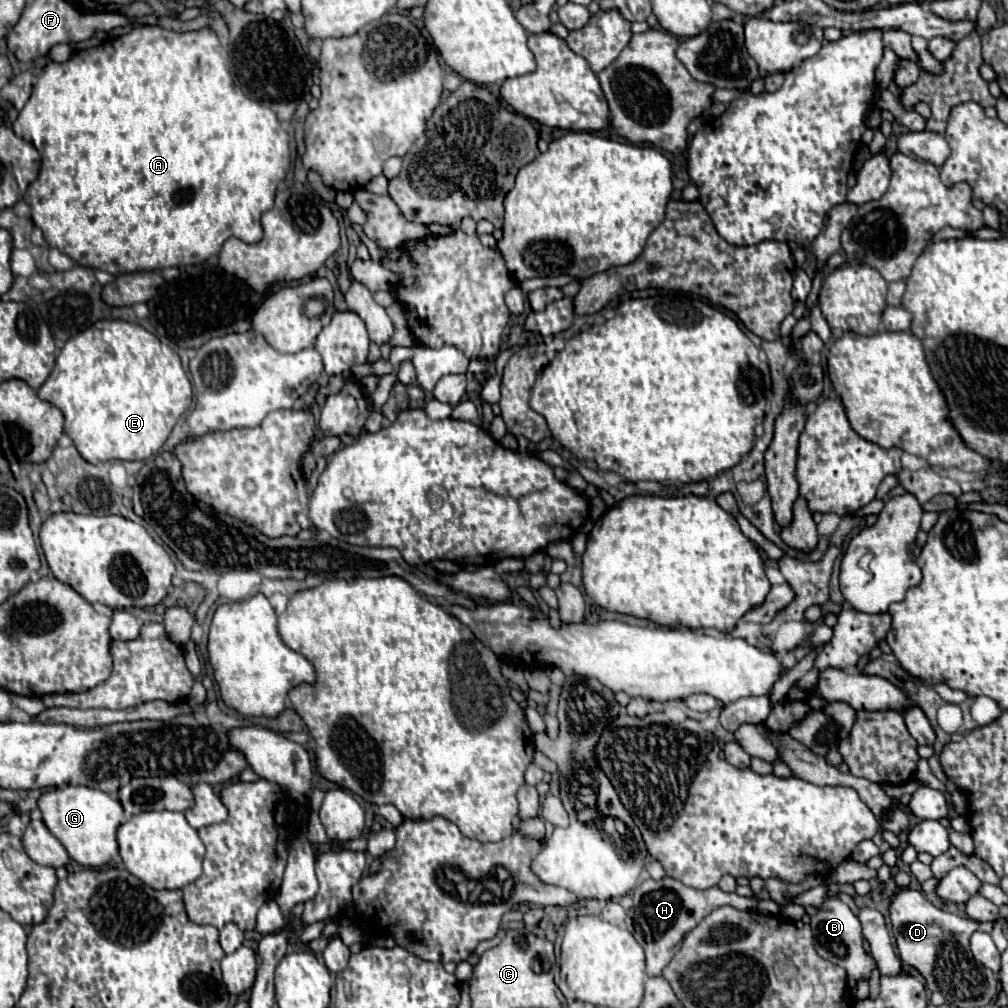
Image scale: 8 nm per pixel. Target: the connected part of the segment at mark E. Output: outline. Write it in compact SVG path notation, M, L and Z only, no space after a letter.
M99 320L67 340L55 360L53 372L39 388L39 398L63 412L65 434L87 462L99 464L107 460L147 460L157 454L181 414L191 406L193 386L181 366L179 354L167 344L161 344L143 326L125 320Z

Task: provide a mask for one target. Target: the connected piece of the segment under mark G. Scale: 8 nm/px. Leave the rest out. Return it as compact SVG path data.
M61 786L39 798L39 810L49 832L65 846L77 864L99 868L119 852L115 832L125 822L125 812L119 800L109 794L89 786Z

